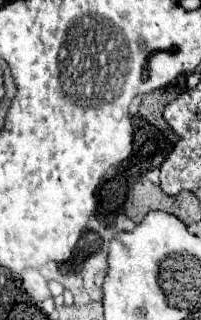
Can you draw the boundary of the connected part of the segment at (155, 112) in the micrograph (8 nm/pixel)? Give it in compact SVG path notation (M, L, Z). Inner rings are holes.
M164 88L164 90L156 90L156 92L150 92L150 94L146 94L144 98L142 98L142 104L140 104L140 114L152 124L152 126L156 126L158 130L162 130L162 132L166 132L168 134L168 124L164 122L164 118L162 118L162 108L170 102L170 100L174 100L174 96L176 96L176 90L174 88Z

